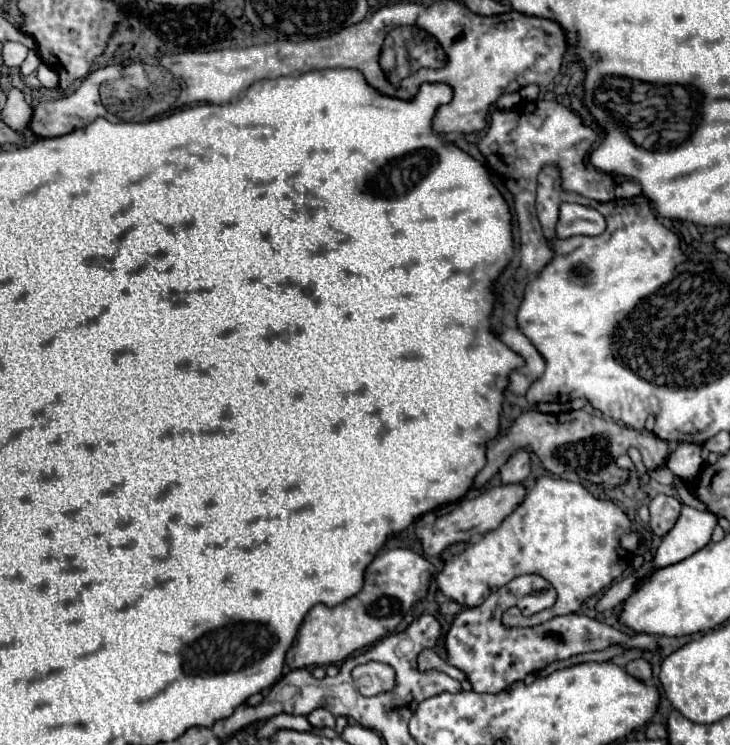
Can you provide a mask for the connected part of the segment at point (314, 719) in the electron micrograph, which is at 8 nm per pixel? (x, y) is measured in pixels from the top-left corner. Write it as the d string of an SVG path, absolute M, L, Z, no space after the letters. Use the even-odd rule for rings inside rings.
M316 709L316 713L310 713L308 719L316 727L332 727L332 729L336 727L336 719L326 709Z

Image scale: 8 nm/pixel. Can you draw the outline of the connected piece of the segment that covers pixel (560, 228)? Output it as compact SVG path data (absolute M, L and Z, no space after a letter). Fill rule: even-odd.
M562 205L560 221L556 225L556 237L568 239L574 235L600 235L606 231L606 219L592 207L586 205Z

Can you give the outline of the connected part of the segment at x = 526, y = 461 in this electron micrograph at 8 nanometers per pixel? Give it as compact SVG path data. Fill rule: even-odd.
M526 451L514 453L508 459L508 463L500 469L502 483L522 483L530 475L530 463L532 463L532 459Z

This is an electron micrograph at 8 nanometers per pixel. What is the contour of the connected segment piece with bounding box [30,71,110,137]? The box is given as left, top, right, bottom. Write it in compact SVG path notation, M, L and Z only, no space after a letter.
M94 71L90 73L84 83L68 97L56 99L56 101L46 101L46 103L38 103L34 109L34 117L30 121L30 129L38 135L38 137L58 137L64 133L70 133L72 129L80 129L84 125L90 125L96 117L104 117L108 119L110 113L104 109L100 95L98 95L98 87L102 81L102 71Z

